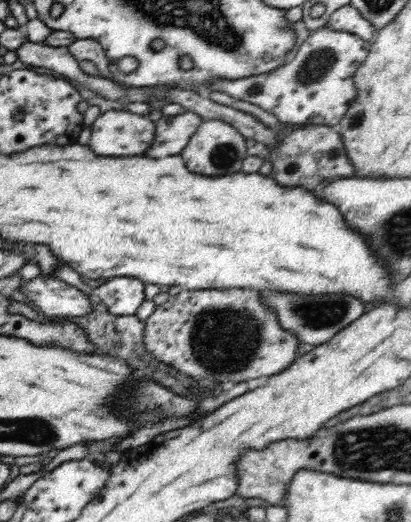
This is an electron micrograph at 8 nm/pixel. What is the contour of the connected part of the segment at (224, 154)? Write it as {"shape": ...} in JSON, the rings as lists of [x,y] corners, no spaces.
{"shape":[[[206,120],[202,121],[192,133],[180,155],[190,172],[200,176],[219,177],[239,172],[242,161],[247,157],[245,146],[245,136],[233,126],[221,120]]]}

